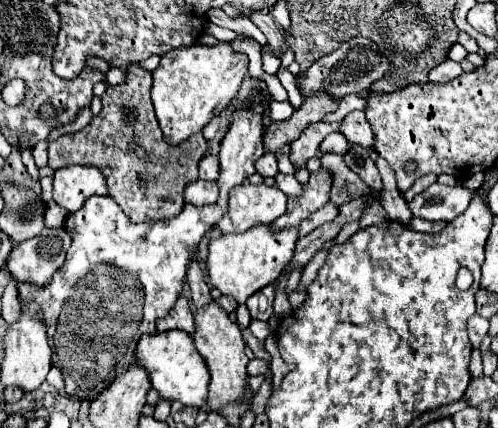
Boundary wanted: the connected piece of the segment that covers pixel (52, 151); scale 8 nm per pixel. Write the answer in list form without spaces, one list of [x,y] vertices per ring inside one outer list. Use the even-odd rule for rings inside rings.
[[[131,63],[125,69],[125,81],[107,87],[101,97],[103,109],[77,133],[61,135],[49,143],[49,167],[61,169],[67,165],[97,167],[107,181],[109,197],[123,209],[133,223],[141,221],[163,221],[177,217],[185,205],[183,189],[187,183],[197,179],[197,163],[207,153],[207,141],[201,133],[185,139],[181,145],[169,145],[163,139],[159,123],[155,119],[151,103],[151,71],[139,63]],[[129,145],[141,145],[145,157],[141,165],[129,165]]]

